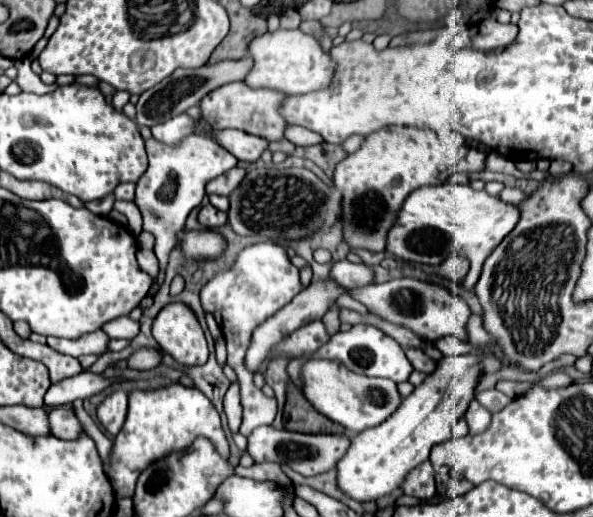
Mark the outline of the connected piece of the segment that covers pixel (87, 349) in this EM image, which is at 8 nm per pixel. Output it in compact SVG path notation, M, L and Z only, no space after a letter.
M95 331L89 333L87 337L79 337L79 341L67 341L67 339L57 339L57 337L47 337L47 345L53 347L59 353L81 357L81 355L103 355L107 353L109 345L109 335L105 331Z

